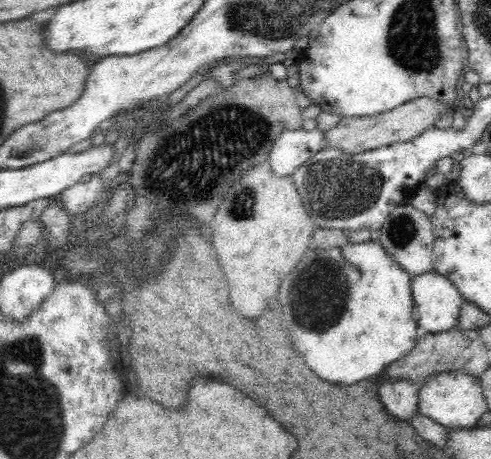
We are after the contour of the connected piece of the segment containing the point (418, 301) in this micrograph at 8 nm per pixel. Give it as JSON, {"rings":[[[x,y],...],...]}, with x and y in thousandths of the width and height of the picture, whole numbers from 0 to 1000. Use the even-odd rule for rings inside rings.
{"rings":[[[882,586],[837,610],[837,634],[855,725],[890,725],[933,712],[939,667],[937,634]]]}

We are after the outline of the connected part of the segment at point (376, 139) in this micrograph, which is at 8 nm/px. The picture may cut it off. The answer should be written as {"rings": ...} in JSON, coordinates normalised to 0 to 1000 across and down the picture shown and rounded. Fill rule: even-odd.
{"rings":[[[859,209],[859,214],[835,218],[835,222],[827,222],[827,227],[819,227],[819,231],[811,231],[780,248],[699,255],[684,275],[660,288],[658,314],[668,312],[672,320],[697,325],[699,333],[715,338],[756,329],[764,322],[784,320],[802,312],[831,309],[831,305],[855,296],[866,283],[880,281],[880,275],[886,270],[894,270],[900,251],[912,240],[916,237],[898,218]]]}

